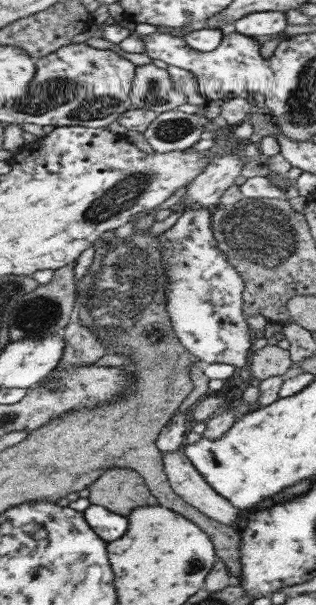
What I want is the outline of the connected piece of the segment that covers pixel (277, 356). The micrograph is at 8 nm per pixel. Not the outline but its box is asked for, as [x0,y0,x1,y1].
[246,345,291,378]

